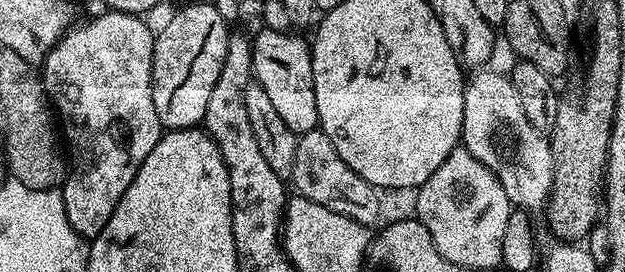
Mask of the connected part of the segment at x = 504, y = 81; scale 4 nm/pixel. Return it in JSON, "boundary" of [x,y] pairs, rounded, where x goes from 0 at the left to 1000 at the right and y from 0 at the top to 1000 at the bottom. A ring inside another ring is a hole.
{"boundary":[[[766,257],[741,327],[739,540],[763,581],[802,669],[802,699],[826,768],[845,787],[874,768],[885,684],[885,566],[880,511],[840,434],[827,316],[816,276]]]}

